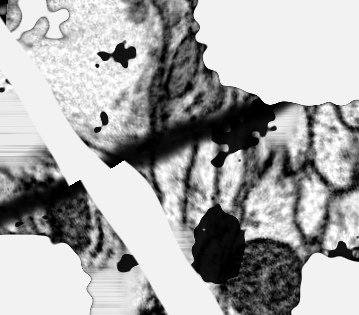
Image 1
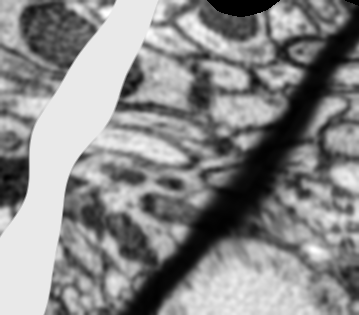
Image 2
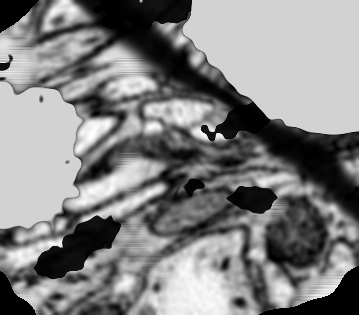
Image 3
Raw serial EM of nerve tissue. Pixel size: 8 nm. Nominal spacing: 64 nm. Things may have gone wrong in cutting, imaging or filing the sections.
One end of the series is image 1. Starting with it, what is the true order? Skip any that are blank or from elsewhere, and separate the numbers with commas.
1, 2, 3

